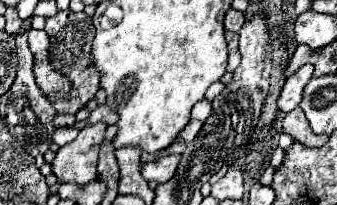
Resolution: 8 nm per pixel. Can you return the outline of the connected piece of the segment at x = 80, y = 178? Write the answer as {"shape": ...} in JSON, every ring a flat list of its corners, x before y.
{"shape":[[104,123,84,127,72,143,58,149,56,159,52,161,52,173,60,183,76,183,84,187,98,177,96,163,104,129]]}

